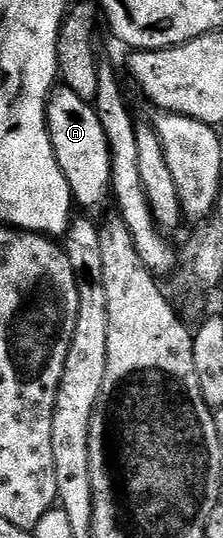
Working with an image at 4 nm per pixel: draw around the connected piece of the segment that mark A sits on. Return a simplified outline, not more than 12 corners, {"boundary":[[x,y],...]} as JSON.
{"boundary":[[62,84],[47,130],[76,203],[112,197],[111,149],[92,103]]}

